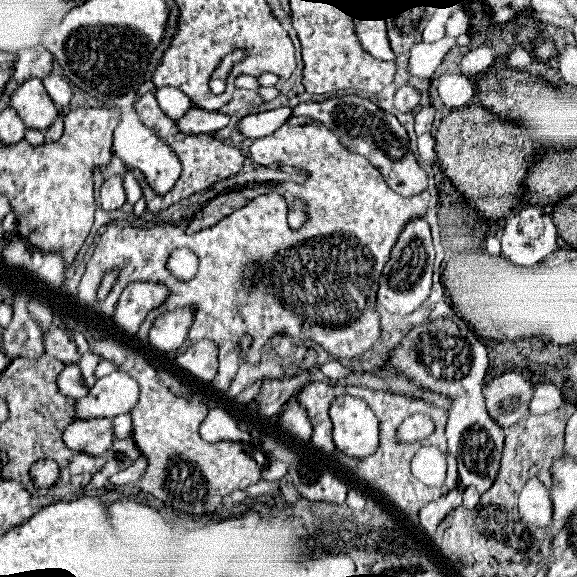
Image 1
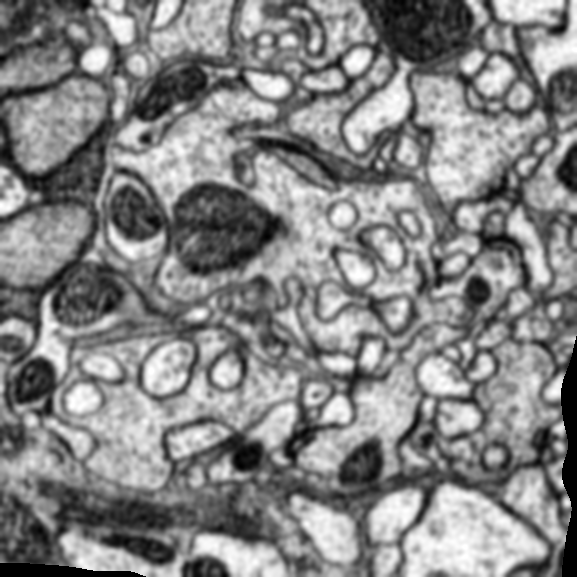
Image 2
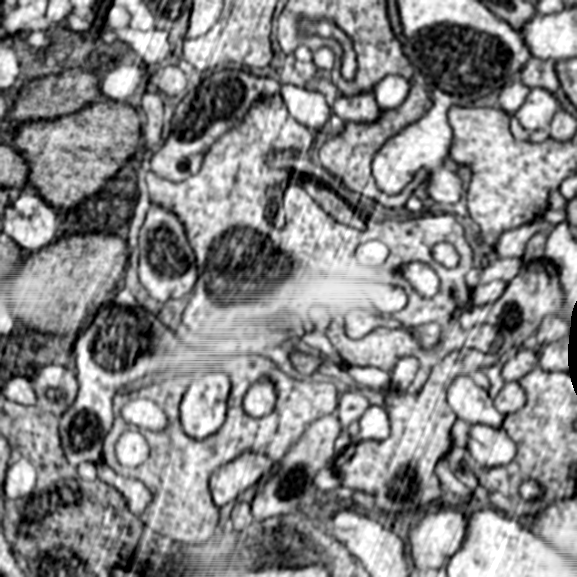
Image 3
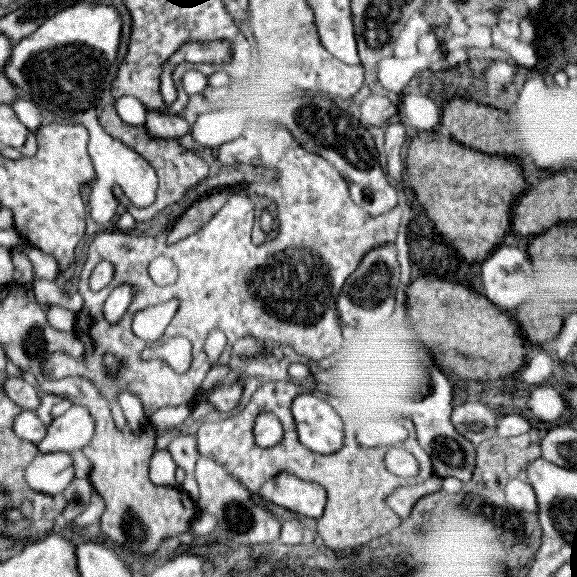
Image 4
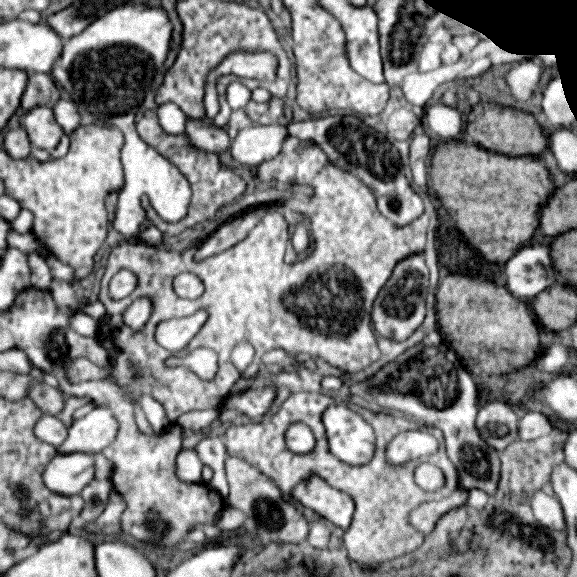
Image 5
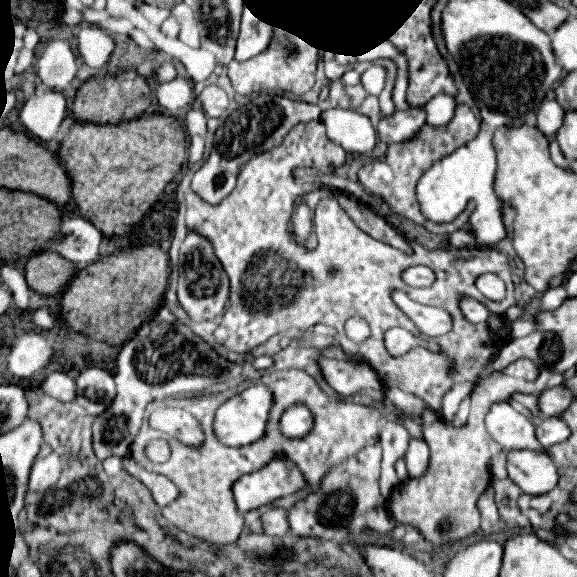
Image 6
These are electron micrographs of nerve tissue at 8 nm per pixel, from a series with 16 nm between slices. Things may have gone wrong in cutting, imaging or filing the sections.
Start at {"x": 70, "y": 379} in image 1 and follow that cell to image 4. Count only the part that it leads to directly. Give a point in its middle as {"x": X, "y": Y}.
{"x": 28, "y": 427}

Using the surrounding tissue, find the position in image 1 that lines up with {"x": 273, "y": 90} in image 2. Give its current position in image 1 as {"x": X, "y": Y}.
{"x": 257, "y": 129}

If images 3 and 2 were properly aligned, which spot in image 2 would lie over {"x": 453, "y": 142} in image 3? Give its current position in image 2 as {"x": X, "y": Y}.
{"x": 413, "y": 107}

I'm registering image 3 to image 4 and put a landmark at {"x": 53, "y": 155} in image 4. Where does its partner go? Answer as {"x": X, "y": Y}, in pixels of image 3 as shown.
{"x": 494, "y": 137}

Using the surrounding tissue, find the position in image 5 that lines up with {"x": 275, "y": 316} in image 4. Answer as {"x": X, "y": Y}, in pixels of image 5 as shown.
{"x": 308, "y": 331}

